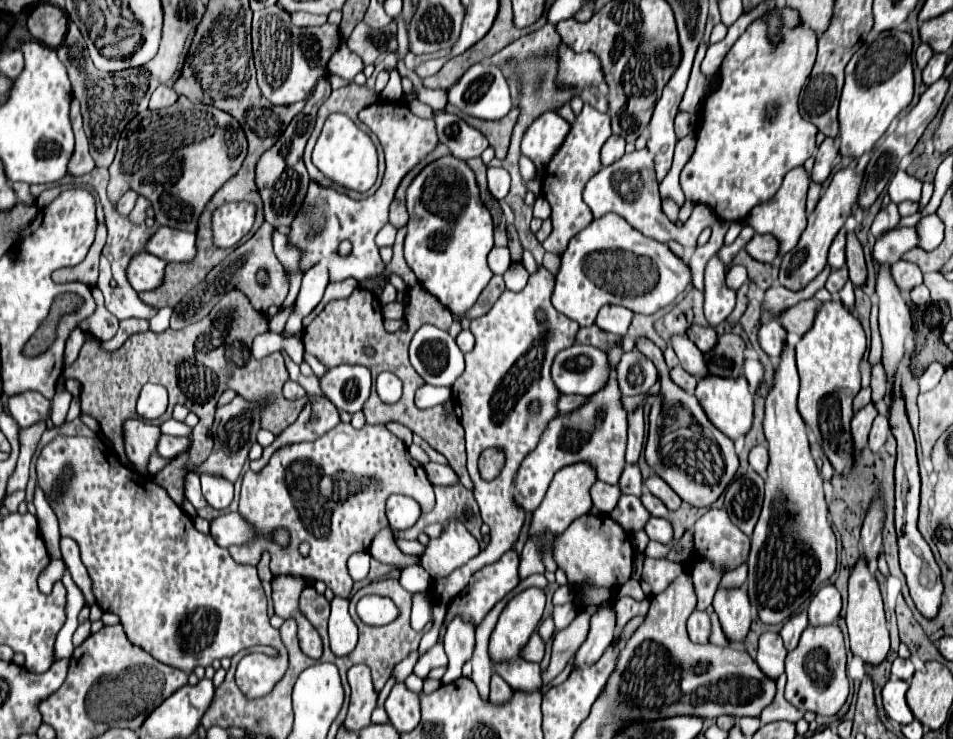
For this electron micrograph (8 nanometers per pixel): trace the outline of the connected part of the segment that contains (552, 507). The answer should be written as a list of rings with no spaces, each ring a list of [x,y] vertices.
[[[576,463],[574,467],[564,467],[562,471],[558,471],[544,495],[544,501],[540,503],[540,507],[532,513],[532,521],[530,521],[530,531],[528,531],[528,537],[530,539],[542,539],[544,541],[544,547],[542,547],[542,561],[544,561],[544,567],[546,571],[556,571],[556,561],[552,557],[552,545],[550,541],[546,539],[546,531],[552,533],[554,537],[562,535],[566,531],[566,527],[586,515],[592,507],[590,503],[590,493],[588,493],[588,487],[592,487],[594,483],[594,471],[590,471],[590,467],[582,467],[582,463]]]

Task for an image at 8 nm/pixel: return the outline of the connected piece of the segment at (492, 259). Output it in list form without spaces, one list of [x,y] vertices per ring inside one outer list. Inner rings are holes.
[[[494,247],[488,255],[488,267],[492,269],[492,273],[502,275],[508,267],[510,267],[510,253],[508,247]]]

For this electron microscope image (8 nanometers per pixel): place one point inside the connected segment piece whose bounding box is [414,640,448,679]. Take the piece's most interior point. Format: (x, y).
(435, 657)

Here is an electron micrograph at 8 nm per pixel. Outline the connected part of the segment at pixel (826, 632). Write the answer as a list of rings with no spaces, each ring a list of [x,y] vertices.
[[[836,623],[824,627],[808,625],[798,647],[786,657],[786,675],[786,699],[794,707],[814,711],[816,715],[836,715],[848,697],[846,649],[840,627]]]

